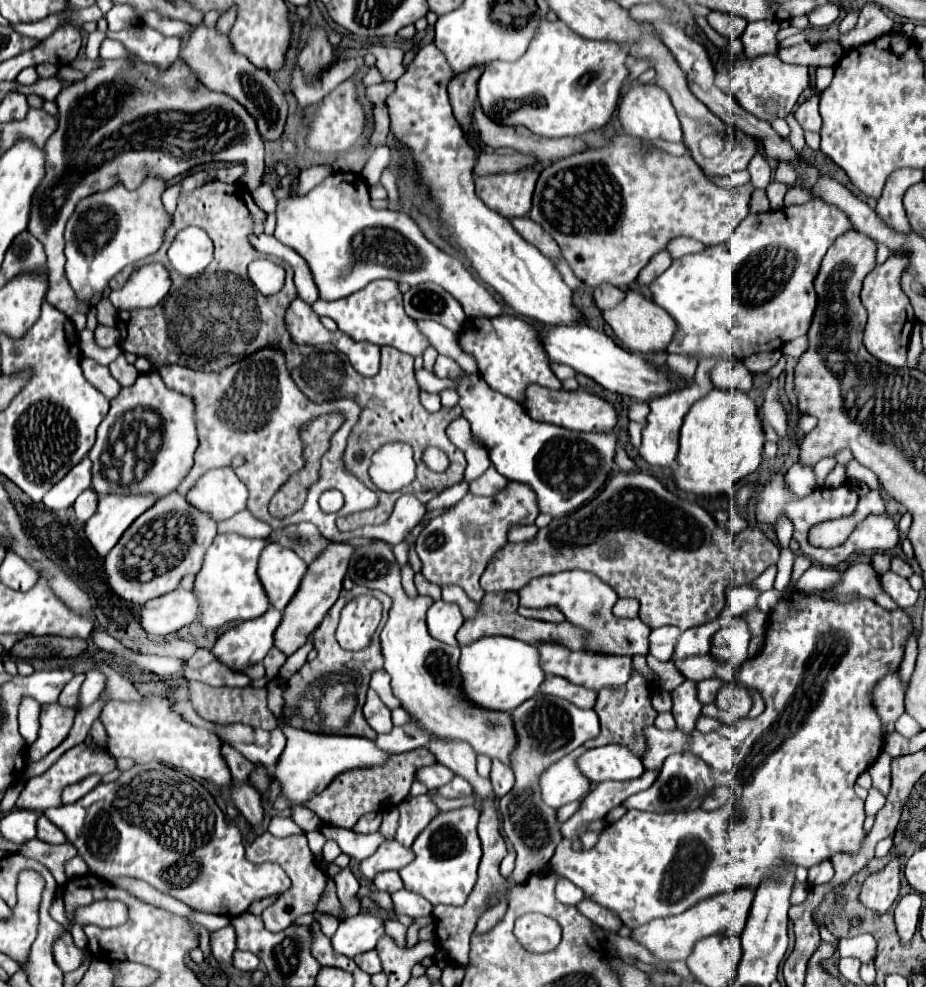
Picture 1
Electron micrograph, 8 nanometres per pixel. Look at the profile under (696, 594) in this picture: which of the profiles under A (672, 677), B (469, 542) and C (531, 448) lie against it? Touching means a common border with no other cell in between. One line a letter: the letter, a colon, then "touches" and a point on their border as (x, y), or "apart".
A: apart
B: touches (486, 568)
C: touches (588, 500)

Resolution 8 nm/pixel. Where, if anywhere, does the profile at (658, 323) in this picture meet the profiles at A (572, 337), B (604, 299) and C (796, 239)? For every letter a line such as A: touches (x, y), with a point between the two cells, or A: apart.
A: touches (627, 349)
B: touches (617, 303)
C: touches (671, 316)

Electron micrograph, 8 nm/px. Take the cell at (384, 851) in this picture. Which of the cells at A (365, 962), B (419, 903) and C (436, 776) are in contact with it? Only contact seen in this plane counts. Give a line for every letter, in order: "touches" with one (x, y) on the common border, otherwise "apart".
A: apart
B: apart
C: apart

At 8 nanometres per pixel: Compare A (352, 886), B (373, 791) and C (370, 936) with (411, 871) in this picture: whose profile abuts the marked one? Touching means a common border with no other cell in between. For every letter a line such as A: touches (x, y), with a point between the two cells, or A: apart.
A: apart
B: apart
C: apart

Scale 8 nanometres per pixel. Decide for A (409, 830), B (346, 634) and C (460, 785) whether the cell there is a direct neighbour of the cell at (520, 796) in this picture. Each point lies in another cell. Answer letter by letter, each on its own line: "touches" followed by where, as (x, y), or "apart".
A: apart
B: apart
C: apart

